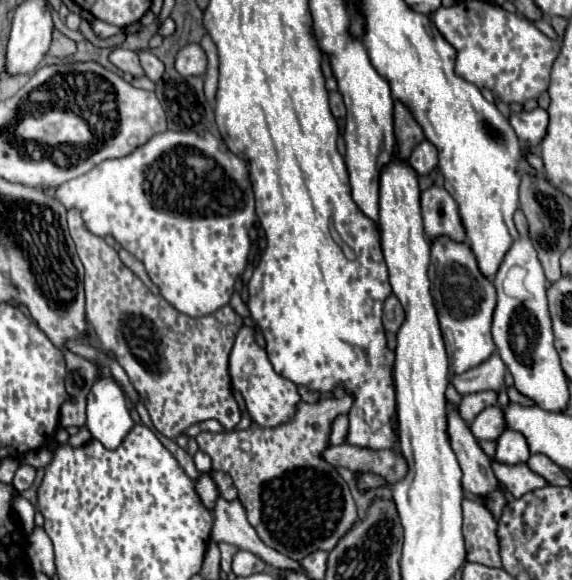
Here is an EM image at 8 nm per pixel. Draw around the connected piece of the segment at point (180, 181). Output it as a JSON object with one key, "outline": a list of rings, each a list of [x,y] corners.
{"outline":[[[167,130],[161,132],[157,136],[153,136],[147,144],[139,146],[135,152],[117,158],[117,160],[105,160],[99,166],[95,166],[93,170],[89,170],[87,174],[67,180],[61,186],[57,186],[55,190],[55,200],[59,200],[67,210],[75,208],[81,212],[83,222],[87,224],[87,228],[95,234],[95,236],[113,236],[127,252],[131,252],[133,256],[137,256],[143,264],[145,270],[151,278],[153,284],[157,284],[161,296],[175,306],[179,312],[199,318],[199,316],[207,316],[213,314],[215,310],[219,310],[221,306],[225,306],[233,294],[233,286],[235,280],[245,272],[247,266],[247,258],[249,258],[249,248],[251,248],[251,240],[249,240],[249,228],[255,224],[257,216],[255,216],[255,198],[253,198],[253,188],[249,182],[249,166],[245,160],[237,158],[221,140],[217,140],[213,134],[205,132],[205,134],[197,134],[197,132],[175,132],[175,130]]]}

